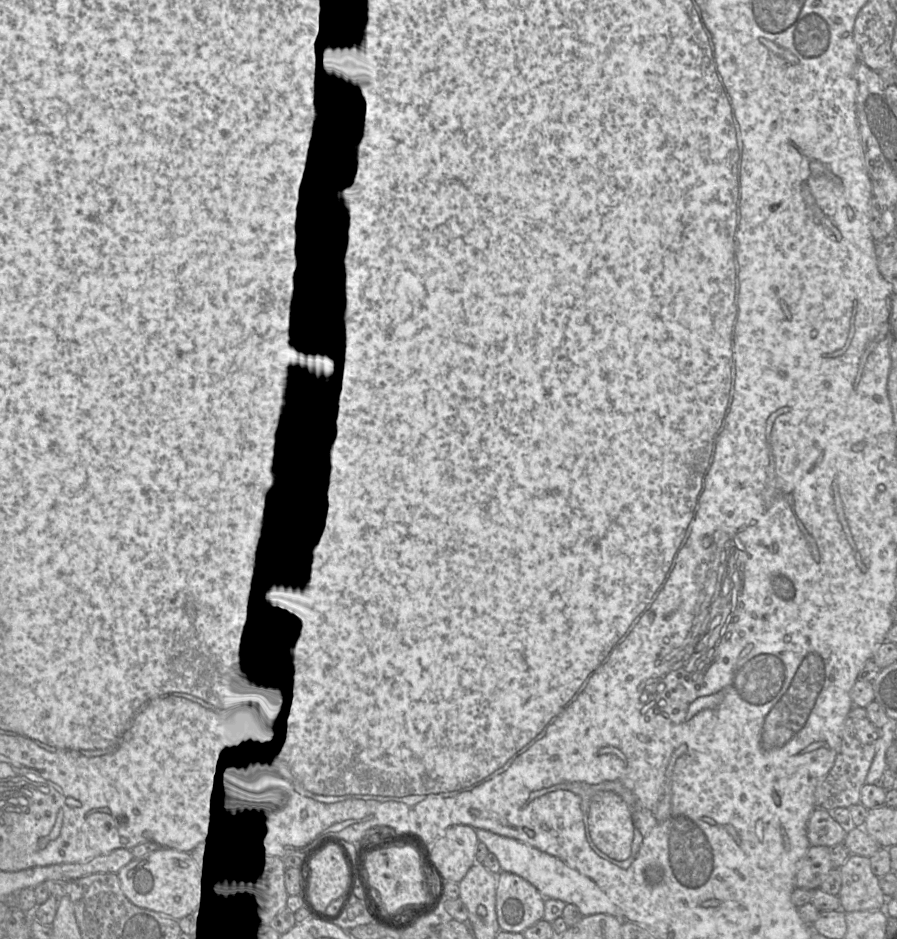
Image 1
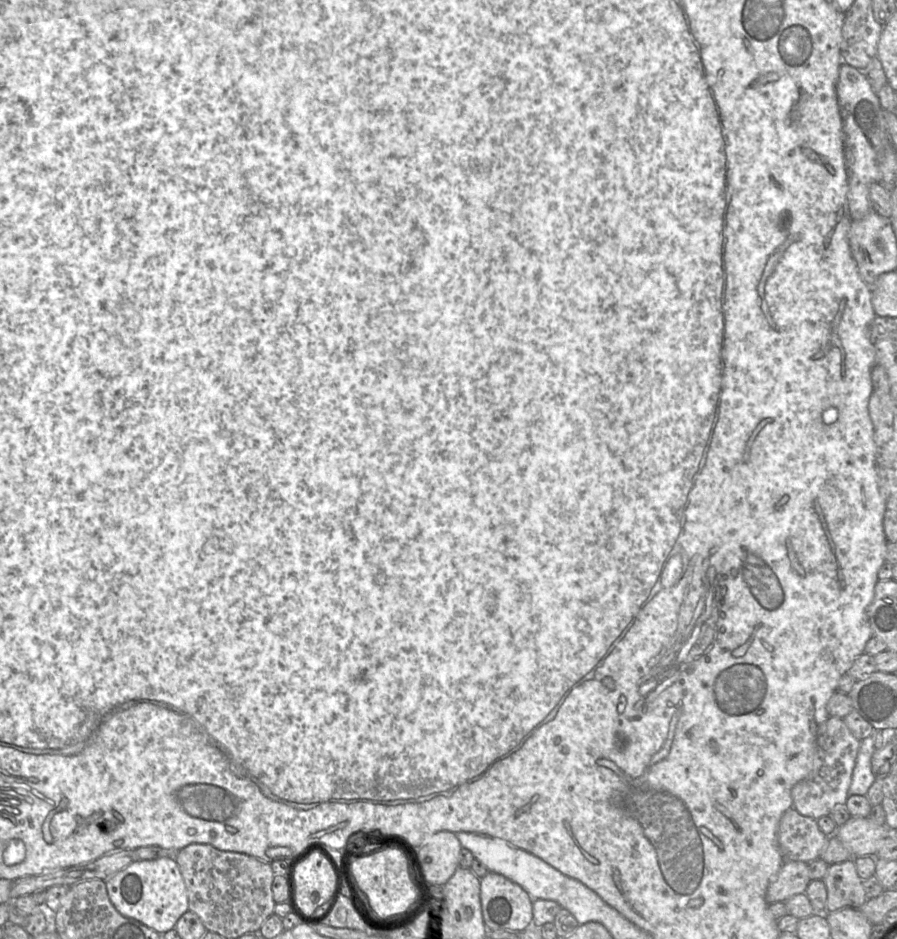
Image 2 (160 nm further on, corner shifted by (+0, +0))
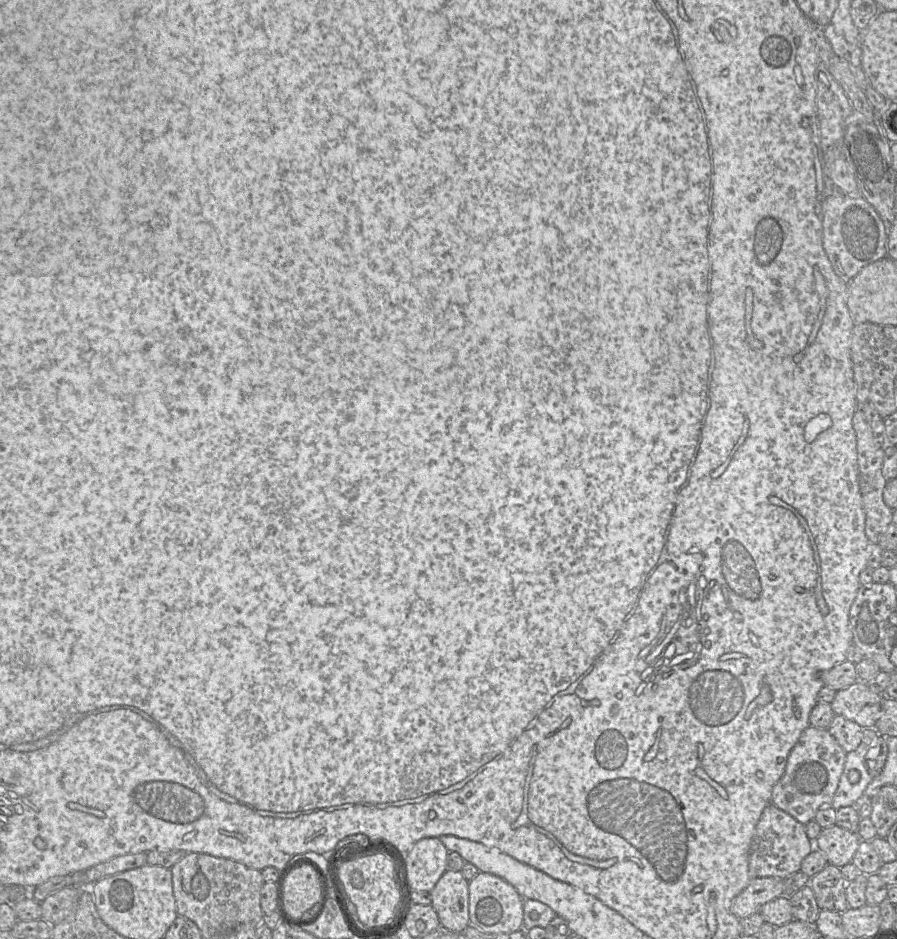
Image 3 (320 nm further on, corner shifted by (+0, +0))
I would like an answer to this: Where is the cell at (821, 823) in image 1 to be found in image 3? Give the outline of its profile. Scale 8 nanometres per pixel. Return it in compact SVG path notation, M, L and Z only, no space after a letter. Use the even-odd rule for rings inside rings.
M768 804L762 811L752 836L749 850L748 872L751 879L778 877L783 880L801 869L803 859L815 848L805 831L805 825L794 817Z

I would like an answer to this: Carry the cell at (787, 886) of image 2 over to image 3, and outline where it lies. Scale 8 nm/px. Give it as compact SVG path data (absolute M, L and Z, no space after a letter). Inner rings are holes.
M778 877L752 879L748 886L731 903L731 913L742 920L759 911L766 903L779 898L784 880Z

